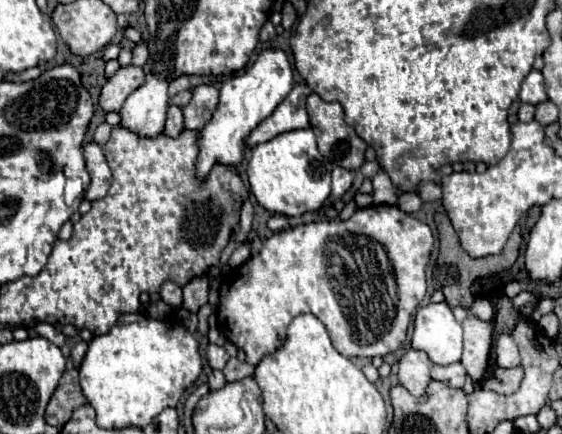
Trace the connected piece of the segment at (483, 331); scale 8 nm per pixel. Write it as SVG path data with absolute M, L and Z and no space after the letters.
M468 315L462 323L464 327L464 353L462 365L474 383L480 383L490 367L490 351L494 343L492 323L480 321L474 315Z

